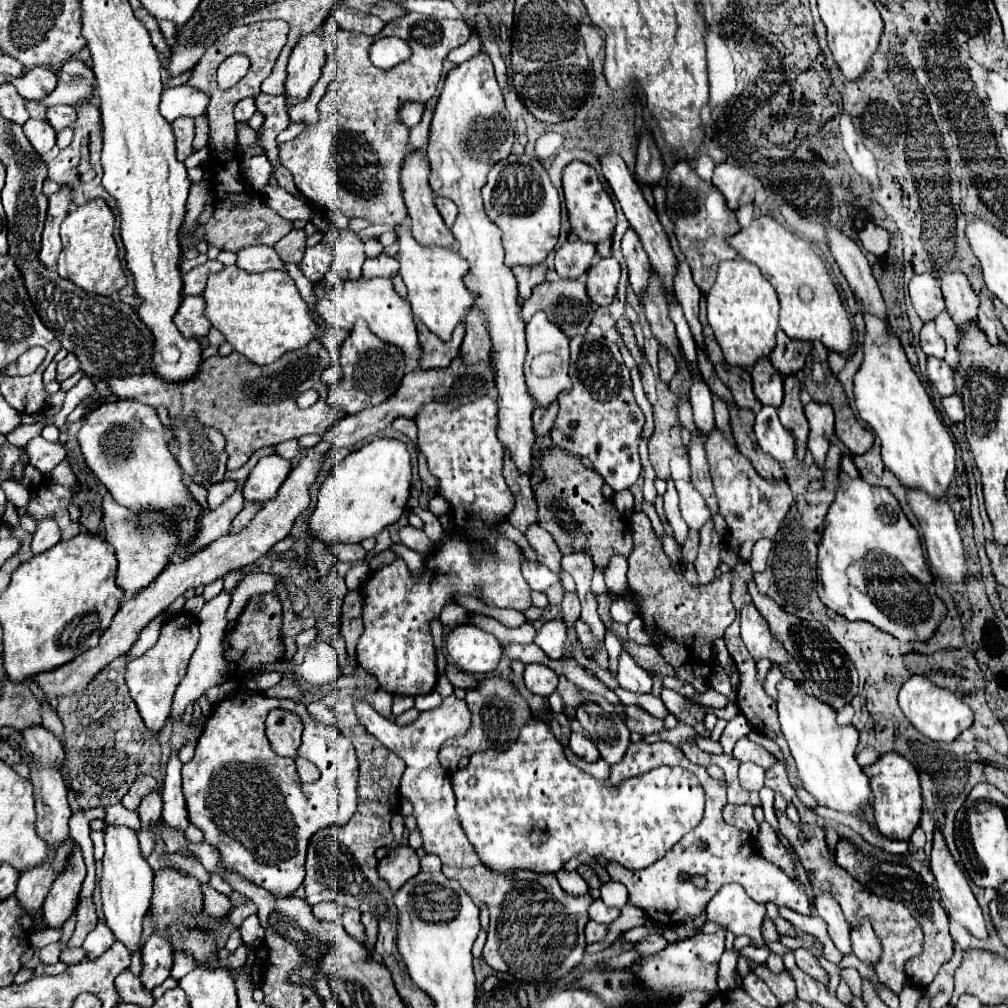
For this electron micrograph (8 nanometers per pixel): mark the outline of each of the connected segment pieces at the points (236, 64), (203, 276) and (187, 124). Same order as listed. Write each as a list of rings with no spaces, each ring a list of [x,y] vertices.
[[[230,55],[218,67],[218,85],[220,89],[230,89],[246,75],[246,55]]]
[[[206,261],[204,265],[198,265],[194,267],[192,271],[184,273],[184,295],[202,295],[204,287],[206,287],[206,279],[212,275],[212,273],[218,273],[222,271],[224,265],[218,263],[218,261]]]
[[[180,117],[172,123],[174,135],[176,135],[176,147],[178,147],[178,159],[184,161],[192,153],[192,141],[194,141],[194,119]]]

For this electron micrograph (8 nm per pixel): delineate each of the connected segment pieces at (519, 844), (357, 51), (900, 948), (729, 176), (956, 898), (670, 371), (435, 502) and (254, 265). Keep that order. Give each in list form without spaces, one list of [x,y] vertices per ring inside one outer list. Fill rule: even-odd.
[[[532,719],[532,723],[526,723],[526,727],[522,727],[520,731],[520,737],[514,745],[510,745],[510,749],[506,751],[500,751],[500,749],[490,749],[490,751],[480,751],[480,753],[474,753],[470,757],[470,765],[466,769],[460,769],[452,775],[452,787],[454,787],[454,793],[456,793],[456,807],[458,807],[458,815],[460,815],[460,821],[462,821],[462,827],[470,839],[470,843],[476,847],[480,859],[494,871],[510,871],[514,867],[528,867],[530,871],[542,871],[542,873],[556,873],[558,869],[562,869],[562,865],[574,857],[576,853],[580,851],[586,851],[588,855],[604,855],[608,861],[616,861],[620,865],[624,865],[626,869],[644,869],[648,865],[652,865],[654,861],[658,861],[660,857],[664,857],[664,853],[674,845],[678,843],[688,831],[692,831],[704,817],[704,789],[698,781],[698,777],[692,773],[692,771],[686,771],[682,767],[656,767],[654,771],[648,771],[648,773],[642,773],[638,777],[632,777],[628,781],[624,781],[620,787],[612,787],[610,781],[598,781],[594,779],[592,775],[584,773],[582,769],[578,769],[574,763],[568,761],[566,753],[564,753],[564,747],[556,741],[556,737],[548,731],[546,723],[542,721],[536,721]],[[470,777],[476,777],[476,785],[470,787],[468,785],[468,779]]]
[[[408,13],[374,37],[344,29],[338,29],[336,37],[336,79],[318,103],[320,121],[294,141],[280,145],[280,159],[294,175],[298,191],[314,207],[342,211],[348,217],[366,217],[372,225],[384,223],[396,227],[406,217],[400,169],[410,133],[398,119],[396,109],[404,101],[428,101],[436,93],[444,57],[450,49],[468,41],[470,27],[464,19],[436,19]],[[390,35],[408,41],[414,53],[398,67],[382,71],[370,63],[368,47],[376,39]]]
[[[774,811],[776,817],[778,817],[778,827],[782,831],[782,835],[788,837],[788,841],[792,843],[794,851],[798,853],[806,873],[808,873],[808,879],[812,881],[814,889],[818,893],[830,893],[838,905],[842,907],[842,913],[848,921],[848,925],[854,929],[858,927],[864,919],[870,921],[872,929],[876,931],[876,935],[880,937],[882,941],[882,957],[880,961],[874,966],[874,970],[878,976],[878,979],[888,985],[894,993],[900,993],[902,987],[904,987],[904,981],[906,981],[906,969],[904,965],[922,953],[922,945],[924,945],[924,935],[922,935],[922,927],[918,925],[918,921],[912,917],[912,913],[902,905],[902,903],[896,903],[896,901],[890,901],[886,897],[878,897],[874,893],[870,893],[862,883],[858,883],[854,877],[850,877],[838,863],[836,863],[836,855],[834,851],[828,849],[826,845],[826,835],[824,835],[824,829],[820,825],[794,825],[786,813],[782,811]]]
[[[722,163],[714,169],[712,183],[726,197],[730,209],[738,209],[744,203],[752,203],[756,189],[762,187],[756,177],[744,173],[730,163]]]
[[[938,827],[934,829],[934,843],[932,843],[930,867],[932,867],[932,873],[936,877],[936,883],[938,883],[938,889],[940,889],[940,895],[942,895],[942,905],[944,905],[946,913],[950,915],[950,919],[962,923],[974,937],[986,939],[988,933],[986,933],[986,923],[984,923],[984,917],[982,917],[982,909],[980,909],[980,905],[978,905],[978,901],[976,901],[970,885],[968,885],[968,879],[964,877],[964,873],[956,865],[954,857],[950,855],[948,845],[944,841],[944,835],[942,835],[942,831]]]
[[[660,347],[660,353],[658,353],[658,367],[660,367],[662,381],[670,383],[670,379],[676,373],[678,365],[676,365],[676,359],[672,357],[672,353],[668,349],[664,349],[664,347]]]
[[[436,495],[436,497],[432,497],[432,501],[430,501],[430,511],[436,515],[436,517],[440,517],[440,515],[444,515],[444,513],[448,513],[450,511],[450,505],[448,505],[448,501],[444,499],[444,497],[440,497],[440,495]]]
[[[256,245],[256,247],[246,247],[246,249],[238,251],[236,265],[242,267],[244,271],[248,271],[248,273],[262,273],[262,271],[270,271],[270,269],[284,269],[282,259],[268,245]]]

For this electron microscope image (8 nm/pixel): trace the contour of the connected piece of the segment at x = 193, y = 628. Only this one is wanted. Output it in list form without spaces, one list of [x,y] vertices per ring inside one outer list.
[[[178,613],[162,625],[158,643],[152,649],[148,649],[142,657],[138,657],[126,665],[124,679],[128,685],[130,697],[134,699],[146,729],[150,729],[152,733],[160,731],[170,717],[174,691],[180,685],[182,677],[186,675],[186,667],[198,645],[198,639],[200,639],[198,619],[188,613]]]

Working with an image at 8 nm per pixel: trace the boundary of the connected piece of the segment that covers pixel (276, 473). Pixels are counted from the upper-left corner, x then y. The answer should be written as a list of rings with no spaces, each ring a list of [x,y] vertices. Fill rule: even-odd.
[[[276,453],[270,457],[262,457],[244,483],[242,489],[244,499],[258,505],[272,501],[288,473],[290,473],[290,461],[286,461],[284,457]]]

